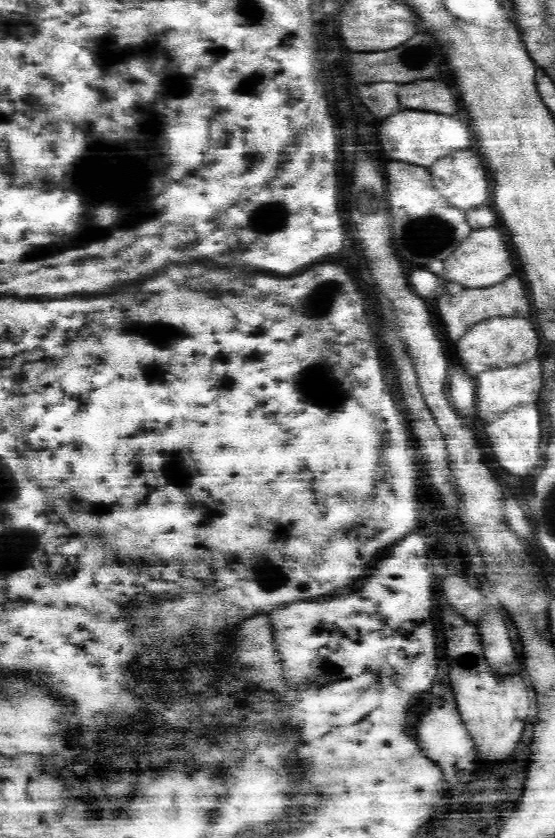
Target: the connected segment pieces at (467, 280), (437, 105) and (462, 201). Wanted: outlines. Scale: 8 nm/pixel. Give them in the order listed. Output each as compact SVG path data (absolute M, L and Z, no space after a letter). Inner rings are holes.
M482 228L474 230L458 248L446 256L443 260L445 270L444 279L448 278L450 282L460 282L468 288L482 288L482 286L492 286L502 282L514 274L514 266L510 262L510 246L504 244L502 234L496 228Z
M420 80L414 84L402 84L398 88L400 104L412 110L424 112L442 112L454 116L458 112L456 96L442 82Z
M470 150L452 152L430 165L431 182L436 190L450 202L450 205L463 211L469 211L470 208L490 204L492 186L488 186L488 176L486 176L484 166L482 160L476 154L472 154Z

